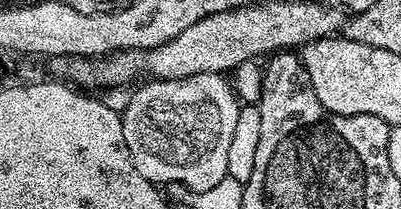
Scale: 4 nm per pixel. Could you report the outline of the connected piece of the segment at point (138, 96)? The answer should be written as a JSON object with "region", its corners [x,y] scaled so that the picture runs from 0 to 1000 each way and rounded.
{"region":[[[494,349],[461,378],[377,378],[357,402],[367,407],[319,459],[317,507],[302,531],[312,684],[342,818],[399,890],[451,885],[479,923],[541,895],[541,876],[571,837],[571,679],[581,670],[581,627],[591,612],[601,498],[574,383],[551,349]]]}

